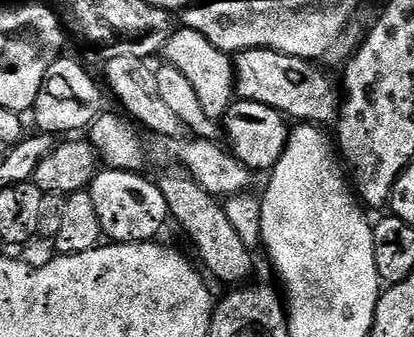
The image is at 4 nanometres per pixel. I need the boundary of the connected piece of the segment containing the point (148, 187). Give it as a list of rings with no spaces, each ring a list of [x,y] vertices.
[[[108,168],[98,169],[97,175],[93,177],[88,192],[91,200],[95,200],[95,213],[99,215],[102,235],[110,243],[124,244],[127,242],[152,242],[158,237],[157,233],[164,228],[165,222],[170,221],[167,200],[163,192],[158,188],[156,181],[151,177],[144,178],[146,175],[132,170],[111,170]]]

